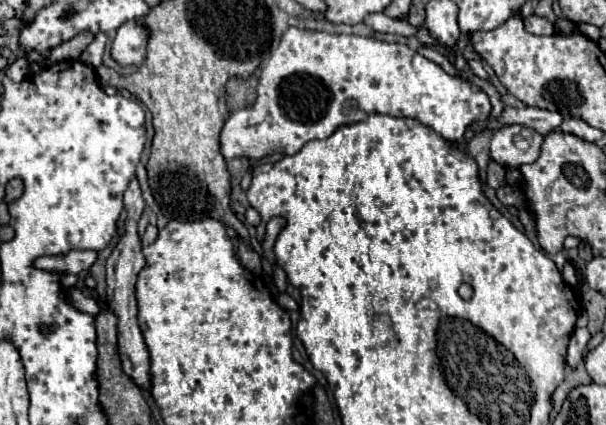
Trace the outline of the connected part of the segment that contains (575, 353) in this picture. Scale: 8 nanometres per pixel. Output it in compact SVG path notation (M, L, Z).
M586 327L582 329L576 329L570 337L570 343L568 343L568 357L566 357L566 363L570 367L576 367L576 363L582 359L582 353L586 349L586 343L590 341L590 331Z

